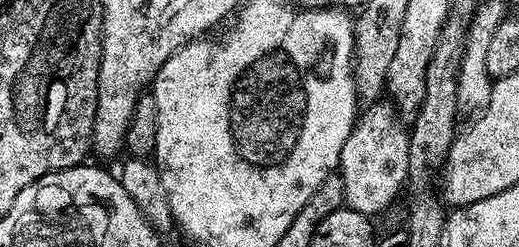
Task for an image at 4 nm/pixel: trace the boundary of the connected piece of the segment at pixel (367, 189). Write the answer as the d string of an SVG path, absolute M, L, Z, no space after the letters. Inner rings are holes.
M381 100L371 103L368 110L359 115L358 121L352 127L352 135L342 146L342 156L338 173L344 182L344 206L354 212L362 212L369 216L377 216L400 194L400 189L405 189L408 181L408 169L410 168L410 133L409 127L404 126L401 115L391 101Z

